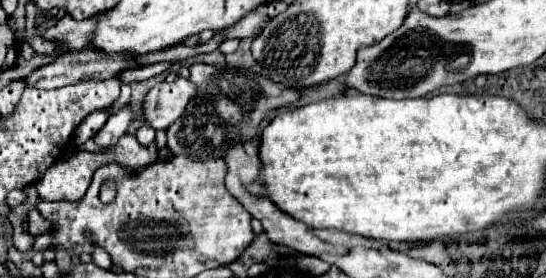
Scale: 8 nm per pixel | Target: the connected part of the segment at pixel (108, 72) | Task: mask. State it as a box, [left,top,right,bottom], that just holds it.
[27,47,141,89]

